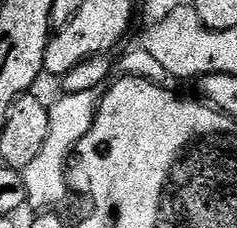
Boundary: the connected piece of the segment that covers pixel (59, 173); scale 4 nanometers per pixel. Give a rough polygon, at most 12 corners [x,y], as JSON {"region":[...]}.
{"region":[[104,89],[49,104],[49,138],[22,169],[27,204],[69,196],[67,161],[89,134]]}

